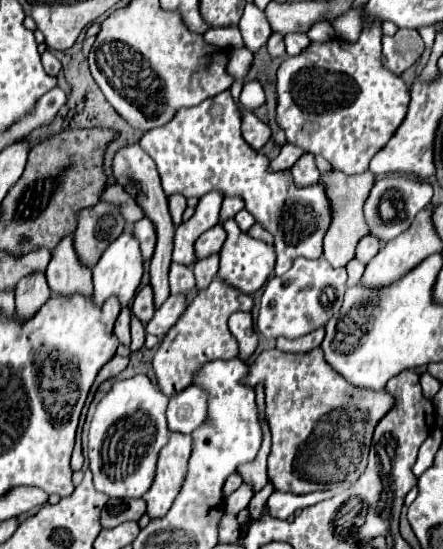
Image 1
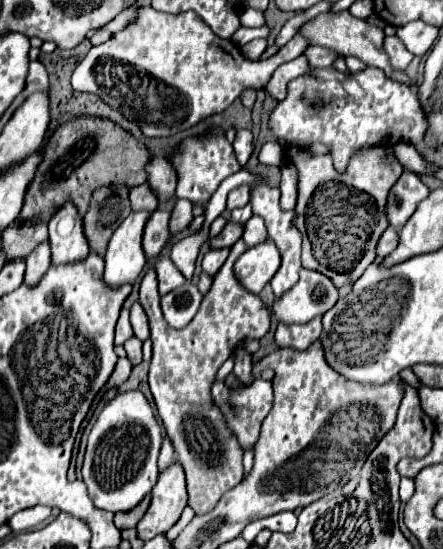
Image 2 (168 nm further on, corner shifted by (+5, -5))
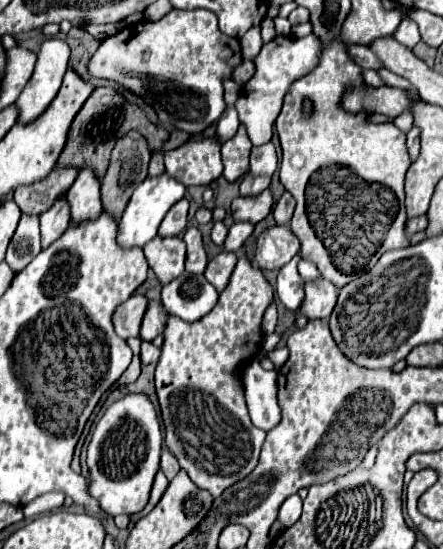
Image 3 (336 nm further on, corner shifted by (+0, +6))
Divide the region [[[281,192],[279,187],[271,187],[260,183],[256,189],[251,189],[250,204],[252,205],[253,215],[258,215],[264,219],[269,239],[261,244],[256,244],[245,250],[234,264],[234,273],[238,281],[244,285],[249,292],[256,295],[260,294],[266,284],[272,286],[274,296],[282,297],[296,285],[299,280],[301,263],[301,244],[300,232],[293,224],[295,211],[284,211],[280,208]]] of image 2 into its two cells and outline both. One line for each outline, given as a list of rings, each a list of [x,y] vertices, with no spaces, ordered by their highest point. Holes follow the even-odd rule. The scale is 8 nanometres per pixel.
[[[260,183],[256,189],[251,189],[250,204],[252,205],[253,215],[258,215],[261,219],[264,219],[269,239],[272,239],[273,243],[276,244],[281,254],[280,269],[269,282],[276,299],[282,297],[285,292],[290,291],[296,285],[297,280],[299,280],[300,269],[303,268],[301,263],[302,239],[300,232],[297,232],[297,228],[293,224],[295,211],[282,210],[279,203],[280,197],[279,187],[271,187]]]
[[[266,239],[245,250],[234,264],[234,273],[238,281],[249,292],[260,294],[280,269],[281,254],[272,239]]]

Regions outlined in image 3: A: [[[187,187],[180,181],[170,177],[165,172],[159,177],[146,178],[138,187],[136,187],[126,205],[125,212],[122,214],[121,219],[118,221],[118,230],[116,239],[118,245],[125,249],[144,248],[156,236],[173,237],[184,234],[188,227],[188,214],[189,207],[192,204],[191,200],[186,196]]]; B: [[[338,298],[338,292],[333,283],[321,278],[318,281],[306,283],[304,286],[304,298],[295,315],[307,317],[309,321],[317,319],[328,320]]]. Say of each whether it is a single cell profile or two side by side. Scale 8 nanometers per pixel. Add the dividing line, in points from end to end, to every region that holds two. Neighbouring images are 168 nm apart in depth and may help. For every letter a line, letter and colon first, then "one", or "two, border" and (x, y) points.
A: two, border (186, 196), (182, 197), (164, 215), (157, 228), (158, 235)
B: one

